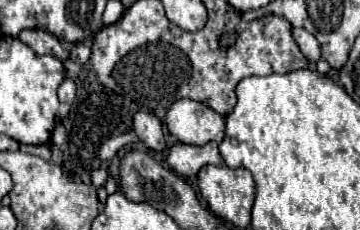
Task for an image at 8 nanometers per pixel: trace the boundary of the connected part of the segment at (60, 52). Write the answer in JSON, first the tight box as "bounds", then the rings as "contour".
{"bounds":[19,29,69,61],"contour":[[[27,29],[27,31],[21,31],[19,33],[19,39],[23,43],[27,43],[35,53],[39,55],[55,55],[57,59],[65,61],[69,57],[69,53],[61,47],[59,39],[51,33],[47,33],[45,29]]]}

